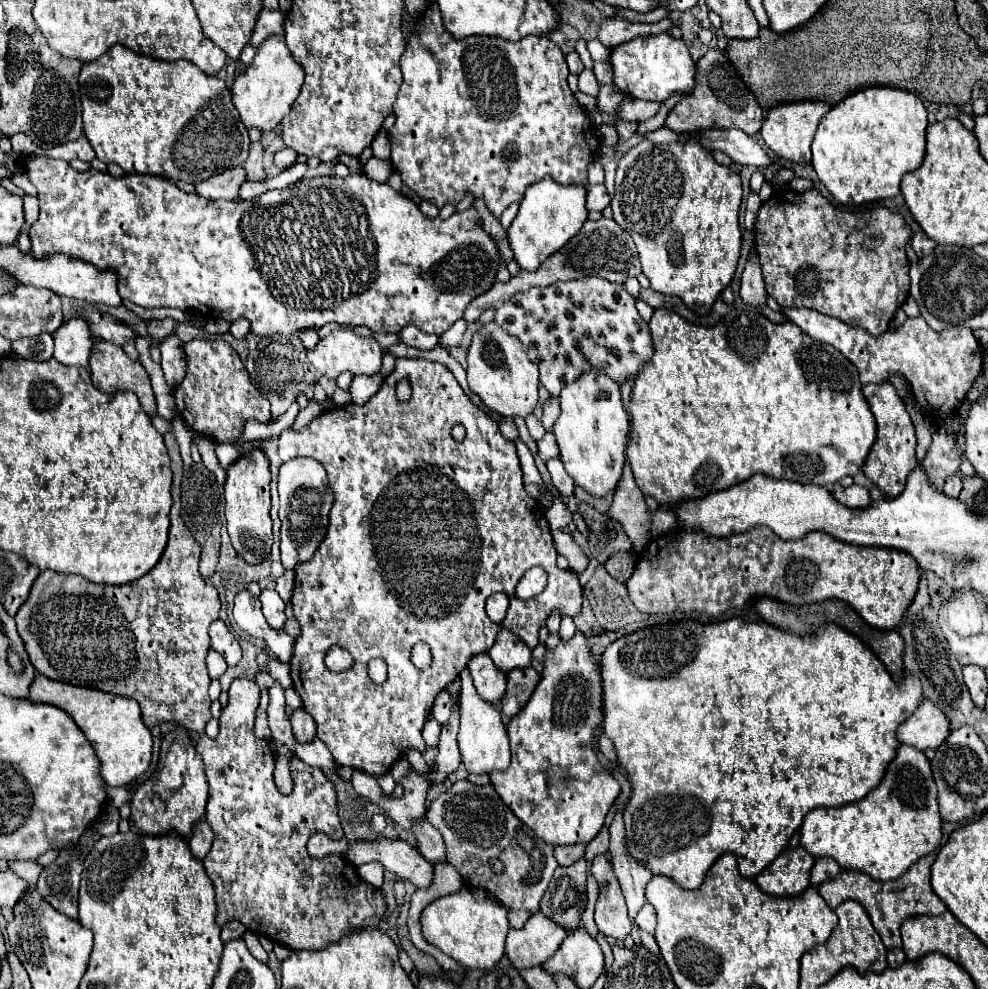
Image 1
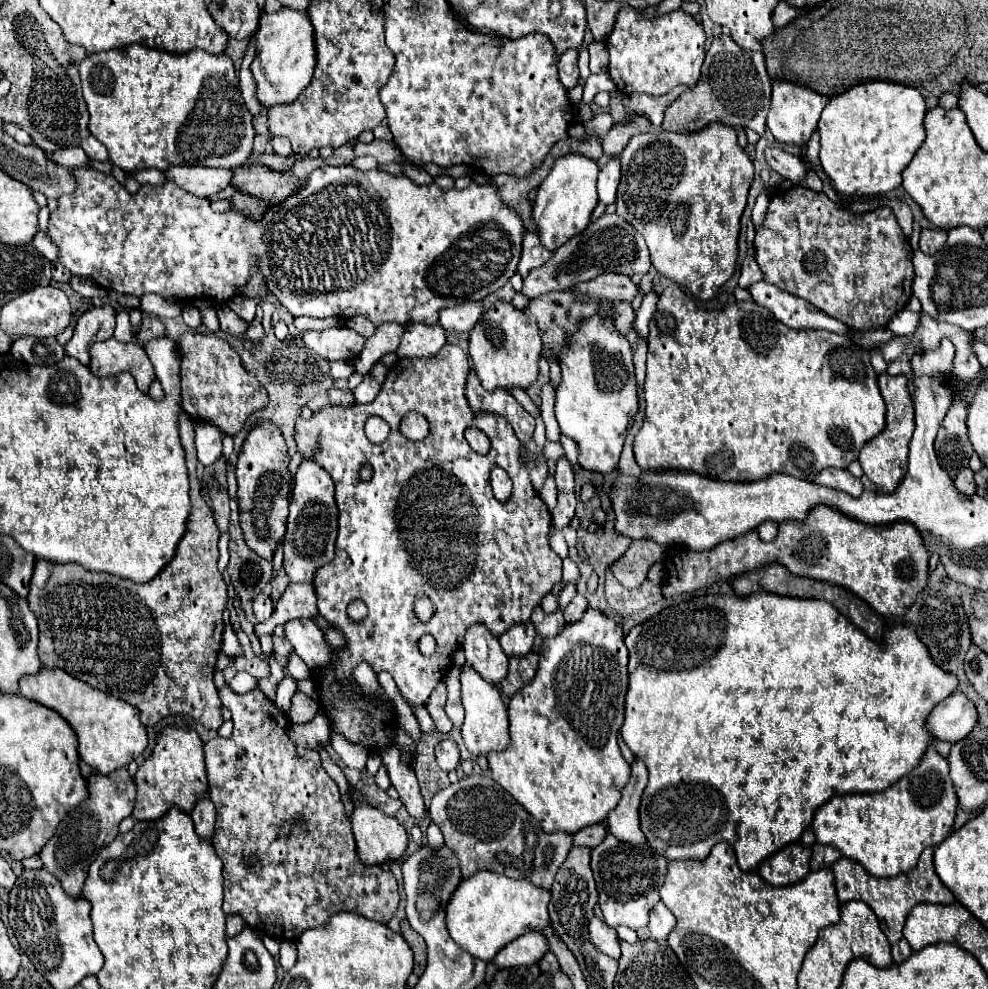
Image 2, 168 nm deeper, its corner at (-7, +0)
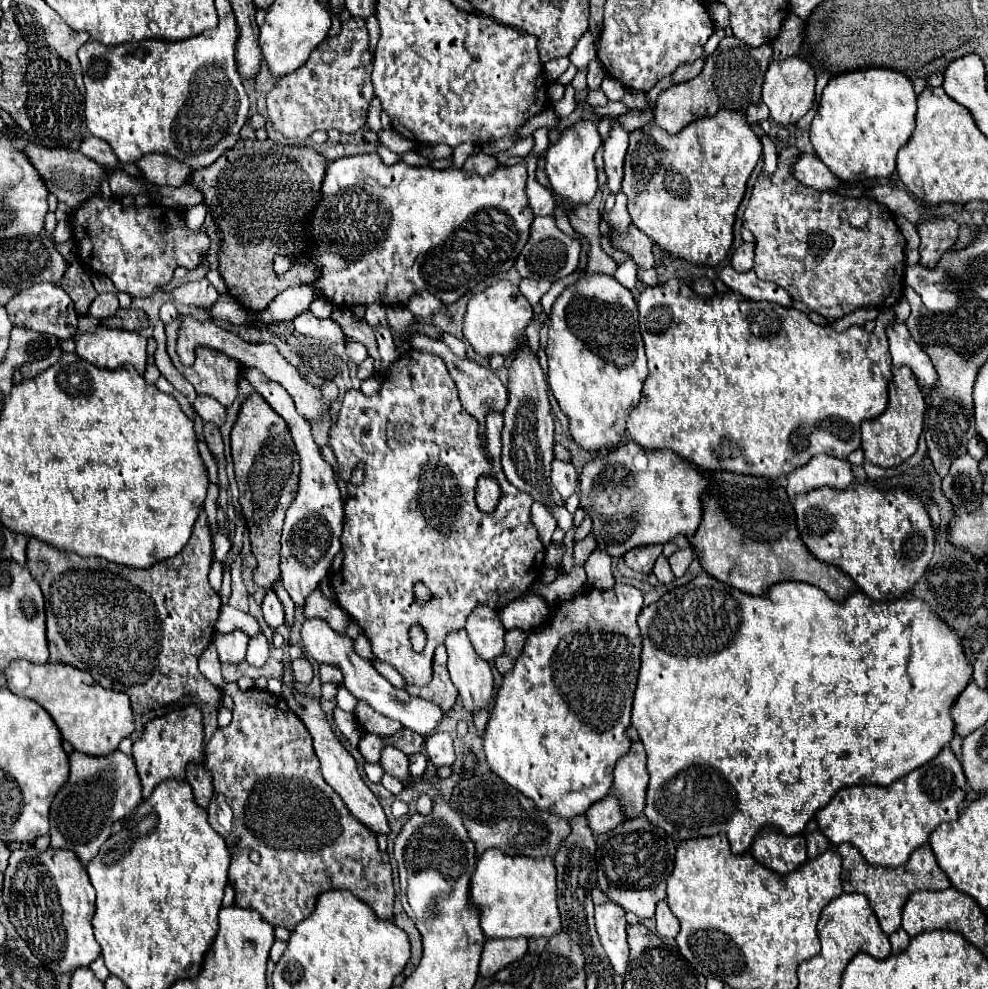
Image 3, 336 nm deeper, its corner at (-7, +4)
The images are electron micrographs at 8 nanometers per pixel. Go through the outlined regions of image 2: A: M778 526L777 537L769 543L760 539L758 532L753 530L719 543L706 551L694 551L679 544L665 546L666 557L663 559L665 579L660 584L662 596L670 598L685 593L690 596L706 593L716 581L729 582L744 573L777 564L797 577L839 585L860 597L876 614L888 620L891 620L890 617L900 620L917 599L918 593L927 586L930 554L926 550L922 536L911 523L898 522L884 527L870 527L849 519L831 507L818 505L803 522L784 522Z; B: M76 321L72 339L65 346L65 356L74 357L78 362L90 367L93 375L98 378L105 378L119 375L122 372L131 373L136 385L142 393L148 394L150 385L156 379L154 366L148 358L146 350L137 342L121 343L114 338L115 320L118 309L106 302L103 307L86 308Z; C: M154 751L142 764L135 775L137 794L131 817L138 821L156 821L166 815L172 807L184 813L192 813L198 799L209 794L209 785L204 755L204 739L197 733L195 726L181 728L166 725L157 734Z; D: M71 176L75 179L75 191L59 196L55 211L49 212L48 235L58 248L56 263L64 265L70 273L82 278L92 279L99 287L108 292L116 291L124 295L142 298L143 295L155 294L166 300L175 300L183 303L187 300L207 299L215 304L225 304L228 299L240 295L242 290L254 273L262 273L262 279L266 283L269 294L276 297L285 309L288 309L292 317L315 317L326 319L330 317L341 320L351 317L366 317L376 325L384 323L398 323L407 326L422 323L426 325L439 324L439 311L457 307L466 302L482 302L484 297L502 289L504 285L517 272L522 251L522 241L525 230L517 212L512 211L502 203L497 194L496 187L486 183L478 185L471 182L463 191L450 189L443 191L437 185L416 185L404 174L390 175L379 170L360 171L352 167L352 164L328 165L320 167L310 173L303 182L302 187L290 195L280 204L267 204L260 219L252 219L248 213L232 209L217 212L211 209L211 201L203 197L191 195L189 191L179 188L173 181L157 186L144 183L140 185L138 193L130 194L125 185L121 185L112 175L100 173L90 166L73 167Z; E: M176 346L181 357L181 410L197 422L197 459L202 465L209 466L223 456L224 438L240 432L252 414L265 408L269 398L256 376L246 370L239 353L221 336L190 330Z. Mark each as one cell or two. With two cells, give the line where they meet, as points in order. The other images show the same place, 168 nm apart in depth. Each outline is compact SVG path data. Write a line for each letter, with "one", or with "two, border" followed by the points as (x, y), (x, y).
A: one
B: two, border (113, 336), (96, 341), (89, 348), (89, 365)
C: one
D: one
E: two, border (197, 423), (212, 423), (227, 435)

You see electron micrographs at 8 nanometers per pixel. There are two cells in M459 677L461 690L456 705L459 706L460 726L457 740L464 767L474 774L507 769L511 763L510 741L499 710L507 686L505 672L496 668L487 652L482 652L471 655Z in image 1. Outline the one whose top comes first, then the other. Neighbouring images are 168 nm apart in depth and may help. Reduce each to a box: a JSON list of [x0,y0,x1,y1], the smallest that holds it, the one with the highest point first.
[[466,652,507,707],[456,668,511,774]]

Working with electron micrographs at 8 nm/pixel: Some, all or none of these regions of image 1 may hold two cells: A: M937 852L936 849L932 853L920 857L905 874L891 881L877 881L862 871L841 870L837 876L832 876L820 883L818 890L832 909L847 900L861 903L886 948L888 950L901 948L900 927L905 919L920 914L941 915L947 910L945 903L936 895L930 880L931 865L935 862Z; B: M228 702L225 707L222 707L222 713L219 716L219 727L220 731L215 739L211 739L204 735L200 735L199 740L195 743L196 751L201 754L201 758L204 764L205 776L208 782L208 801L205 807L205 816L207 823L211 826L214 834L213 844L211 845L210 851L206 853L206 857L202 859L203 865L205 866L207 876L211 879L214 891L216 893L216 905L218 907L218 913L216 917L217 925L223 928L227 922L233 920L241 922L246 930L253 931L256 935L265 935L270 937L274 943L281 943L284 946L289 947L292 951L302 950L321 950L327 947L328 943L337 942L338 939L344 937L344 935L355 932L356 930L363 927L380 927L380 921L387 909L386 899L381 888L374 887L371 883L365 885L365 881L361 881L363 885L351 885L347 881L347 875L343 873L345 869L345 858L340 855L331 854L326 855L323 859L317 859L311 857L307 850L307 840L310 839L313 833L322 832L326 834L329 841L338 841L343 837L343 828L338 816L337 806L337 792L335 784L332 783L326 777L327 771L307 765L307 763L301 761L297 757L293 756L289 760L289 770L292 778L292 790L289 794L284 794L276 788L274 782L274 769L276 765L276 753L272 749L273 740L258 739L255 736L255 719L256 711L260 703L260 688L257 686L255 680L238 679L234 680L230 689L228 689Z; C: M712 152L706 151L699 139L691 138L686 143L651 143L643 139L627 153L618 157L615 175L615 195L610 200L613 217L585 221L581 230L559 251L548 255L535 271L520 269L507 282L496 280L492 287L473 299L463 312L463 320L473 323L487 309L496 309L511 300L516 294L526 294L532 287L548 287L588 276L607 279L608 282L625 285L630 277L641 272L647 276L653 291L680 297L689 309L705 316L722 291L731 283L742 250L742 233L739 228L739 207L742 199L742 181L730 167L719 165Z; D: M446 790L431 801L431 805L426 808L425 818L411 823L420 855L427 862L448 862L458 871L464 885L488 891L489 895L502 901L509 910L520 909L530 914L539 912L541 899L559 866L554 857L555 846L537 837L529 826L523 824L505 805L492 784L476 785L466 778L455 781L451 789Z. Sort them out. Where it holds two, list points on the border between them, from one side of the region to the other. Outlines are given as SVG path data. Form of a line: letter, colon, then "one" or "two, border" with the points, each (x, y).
A: one
B: one
C: two, border (612, 217), (632, 238), (642, 271)
D: two, border (426, 817), (426, 820), (441, 836), (446, 861)

